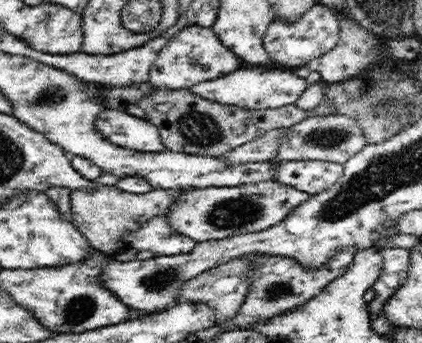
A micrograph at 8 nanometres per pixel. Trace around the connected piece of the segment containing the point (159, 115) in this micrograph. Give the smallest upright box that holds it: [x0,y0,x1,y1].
[138,88,336,156]

